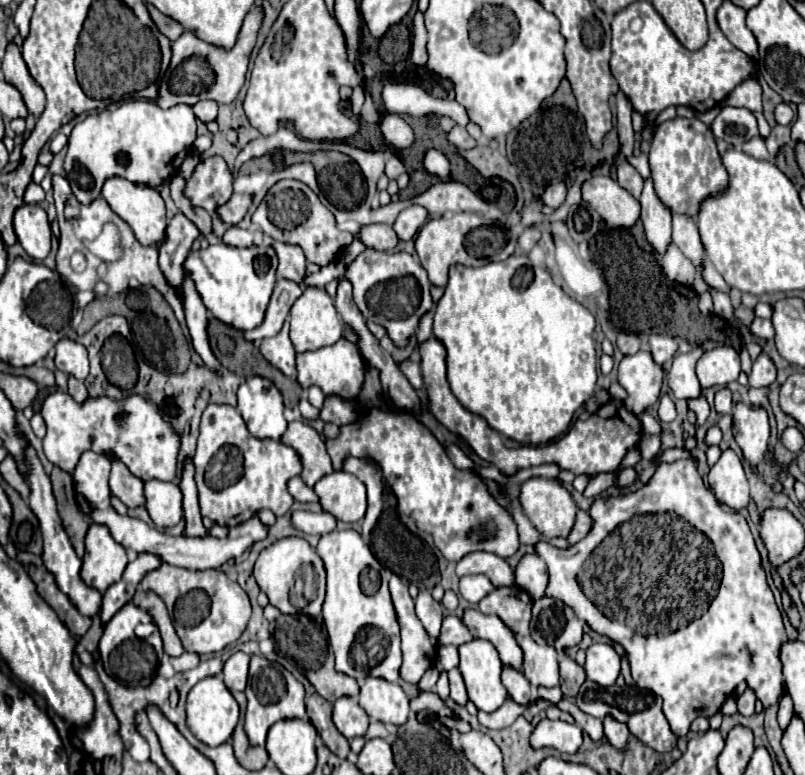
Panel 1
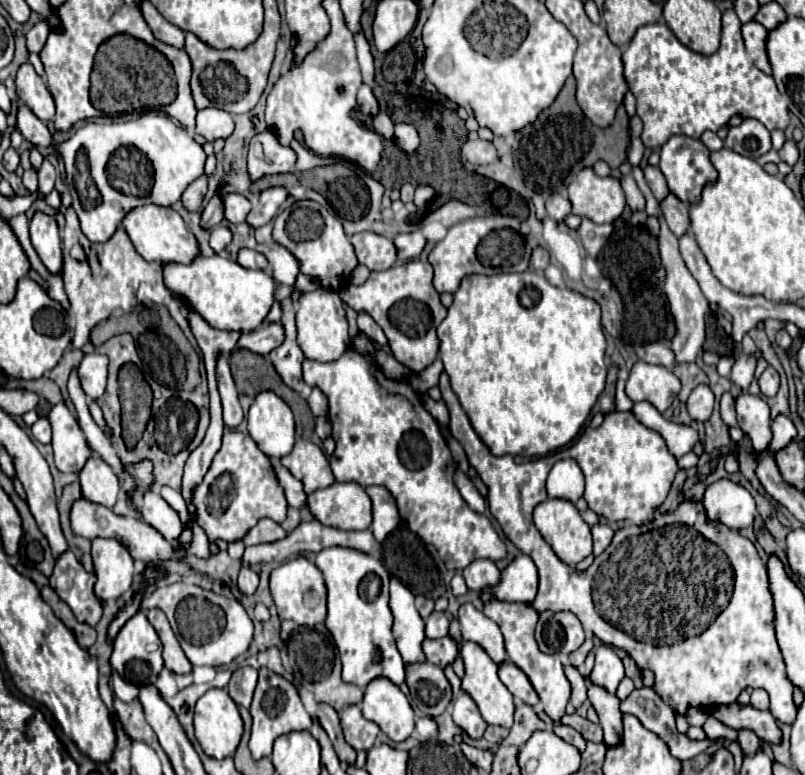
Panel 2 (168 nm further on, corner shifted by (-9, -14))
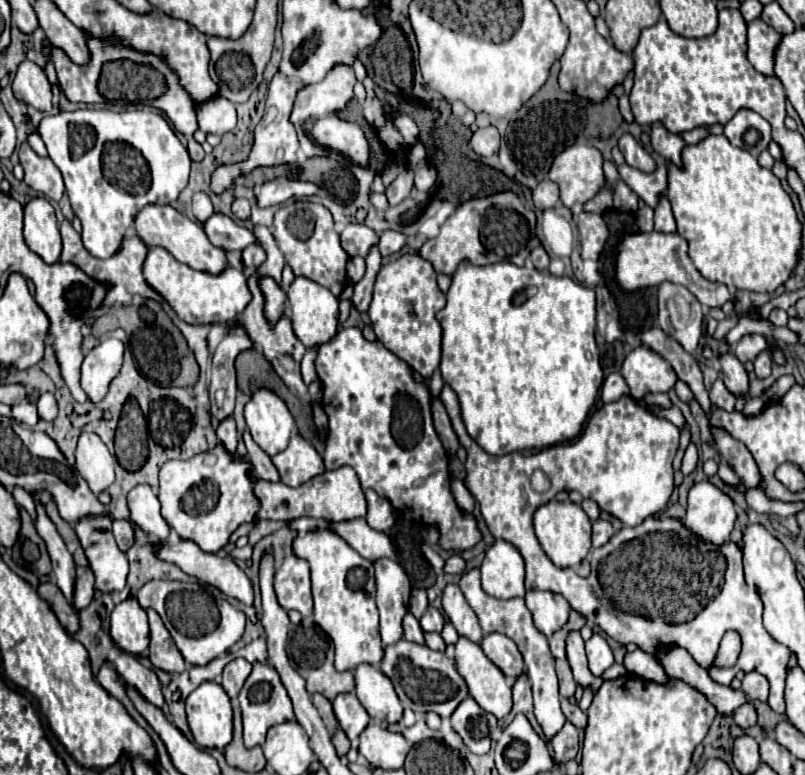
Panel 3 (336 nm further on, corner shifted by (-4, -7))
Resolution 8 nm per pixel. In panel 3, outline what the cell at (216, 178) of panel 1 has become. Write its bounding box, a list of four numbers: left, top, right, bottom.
[232,199,250,221]

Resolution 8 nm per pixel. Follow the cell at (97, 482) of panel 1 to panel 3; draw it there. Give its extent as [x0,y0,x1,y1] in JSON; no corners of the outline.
[76,433,116,495]

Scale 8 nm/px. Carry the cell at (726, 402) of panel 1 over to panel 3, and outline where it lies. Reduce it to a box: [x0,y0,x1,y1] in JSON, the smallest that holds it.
[710,379,736,411]

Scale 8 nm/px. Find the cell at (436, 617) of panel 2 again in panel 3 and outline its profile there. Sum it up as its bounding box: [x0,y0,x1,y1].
[420,605,444,633]

